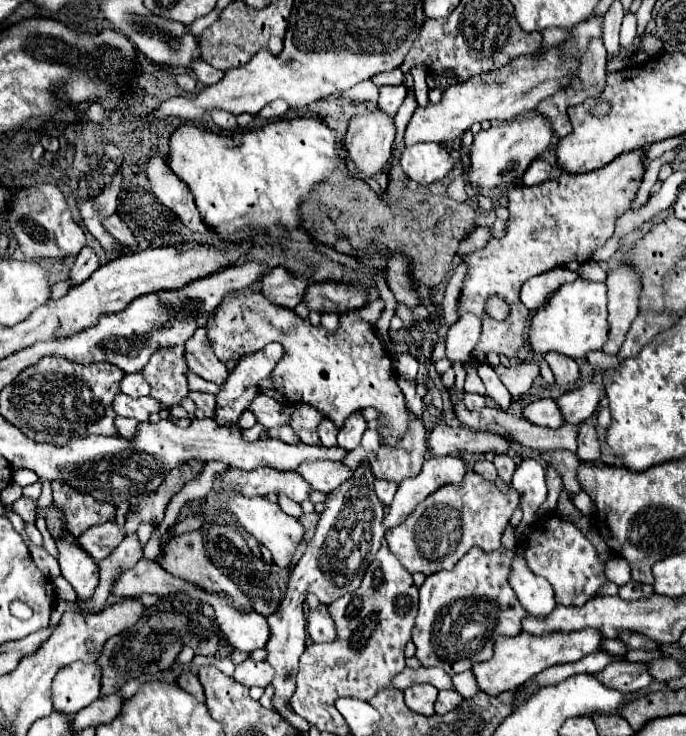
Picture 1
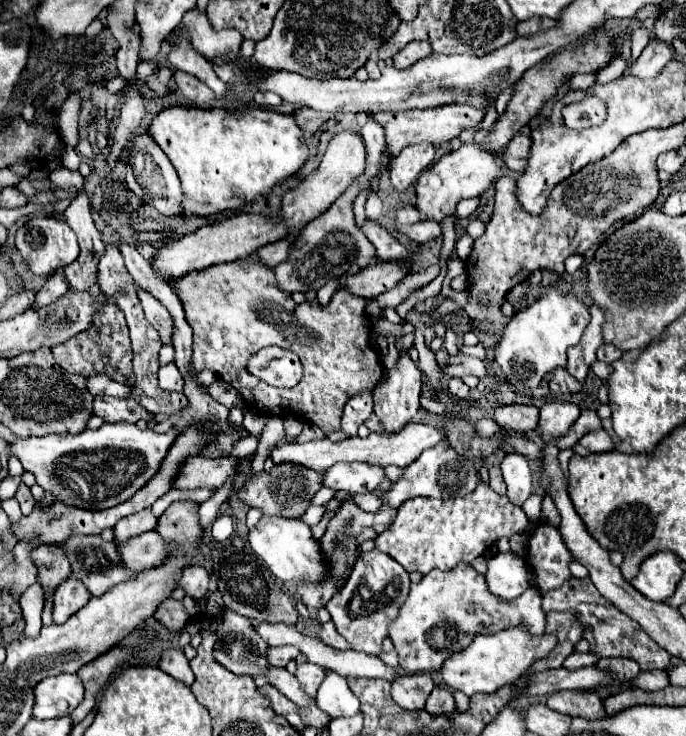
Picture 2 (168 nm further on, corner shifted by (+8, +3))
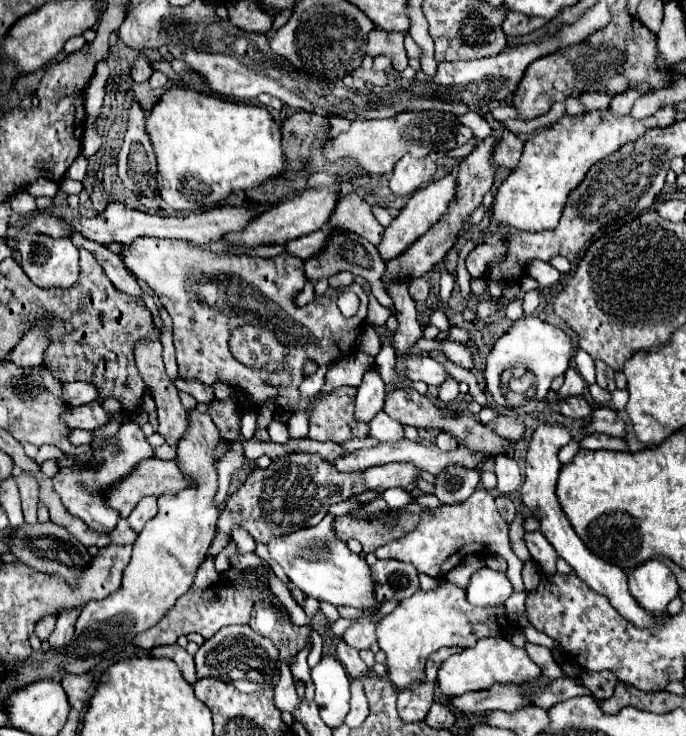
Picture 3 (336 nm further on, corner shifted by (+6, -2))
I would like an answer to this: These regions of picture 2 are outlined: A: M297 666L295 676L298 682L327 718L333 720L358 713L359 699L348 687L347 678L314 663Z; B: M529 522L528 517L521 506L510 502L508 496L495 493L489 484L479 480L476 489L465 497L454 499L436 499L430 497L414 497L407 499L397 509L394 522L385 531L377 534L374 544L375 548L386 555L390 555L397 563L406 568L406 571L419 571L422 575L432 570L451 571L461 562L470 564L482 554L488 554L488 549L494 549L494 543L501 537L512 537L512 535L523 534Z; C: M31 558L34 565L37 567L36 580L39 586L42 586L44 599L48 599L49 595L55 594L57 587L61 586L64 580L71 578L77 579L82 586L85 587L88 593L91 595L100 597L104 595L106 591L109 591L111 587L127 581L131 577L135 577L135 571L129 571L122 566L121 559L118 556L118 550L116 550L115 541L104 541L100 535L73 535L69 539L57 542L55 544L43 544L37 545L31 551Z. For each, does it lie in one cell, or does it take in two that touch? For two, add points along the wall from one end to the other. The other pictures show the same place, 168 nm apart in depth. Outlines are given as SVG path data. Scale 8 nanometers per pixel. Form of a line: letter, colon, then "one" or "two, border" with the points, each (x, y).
A: two, border (323, 668), (322, 679), (314, 698)
B: one
C: two, border (56, 543), (69, 563), (70, 575)

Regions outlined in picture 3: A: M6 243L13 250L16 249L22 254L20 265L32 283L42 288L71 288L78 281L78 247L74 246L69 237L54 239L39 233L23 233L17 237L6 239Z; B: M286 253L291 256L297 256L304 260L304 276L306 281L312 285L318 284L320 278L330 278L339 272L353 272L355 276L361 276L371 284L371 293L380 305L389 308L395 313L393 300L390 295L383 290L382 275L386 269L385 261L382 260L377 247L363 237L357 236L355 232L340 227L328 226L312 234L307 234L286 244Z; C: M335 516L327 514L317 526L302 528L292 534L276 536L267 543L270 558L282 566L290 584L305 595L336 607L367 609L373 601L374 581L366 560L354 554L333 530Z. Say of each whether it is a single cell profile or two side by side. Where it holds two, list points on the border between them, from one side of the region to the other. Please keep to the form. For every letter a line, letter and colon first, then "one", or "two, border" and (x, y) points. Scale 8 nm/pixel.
A: one
B: two, border (326, 230), (326, 243), (316, 253), (304, 260)
C: one

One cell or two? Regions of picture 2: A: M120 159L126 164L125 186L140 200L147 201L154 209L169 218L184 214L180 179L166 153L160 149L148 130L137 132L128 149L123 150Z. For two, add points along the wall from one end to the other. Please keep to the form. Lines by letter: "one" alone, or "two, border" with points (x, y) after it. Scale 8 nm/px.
A: one

